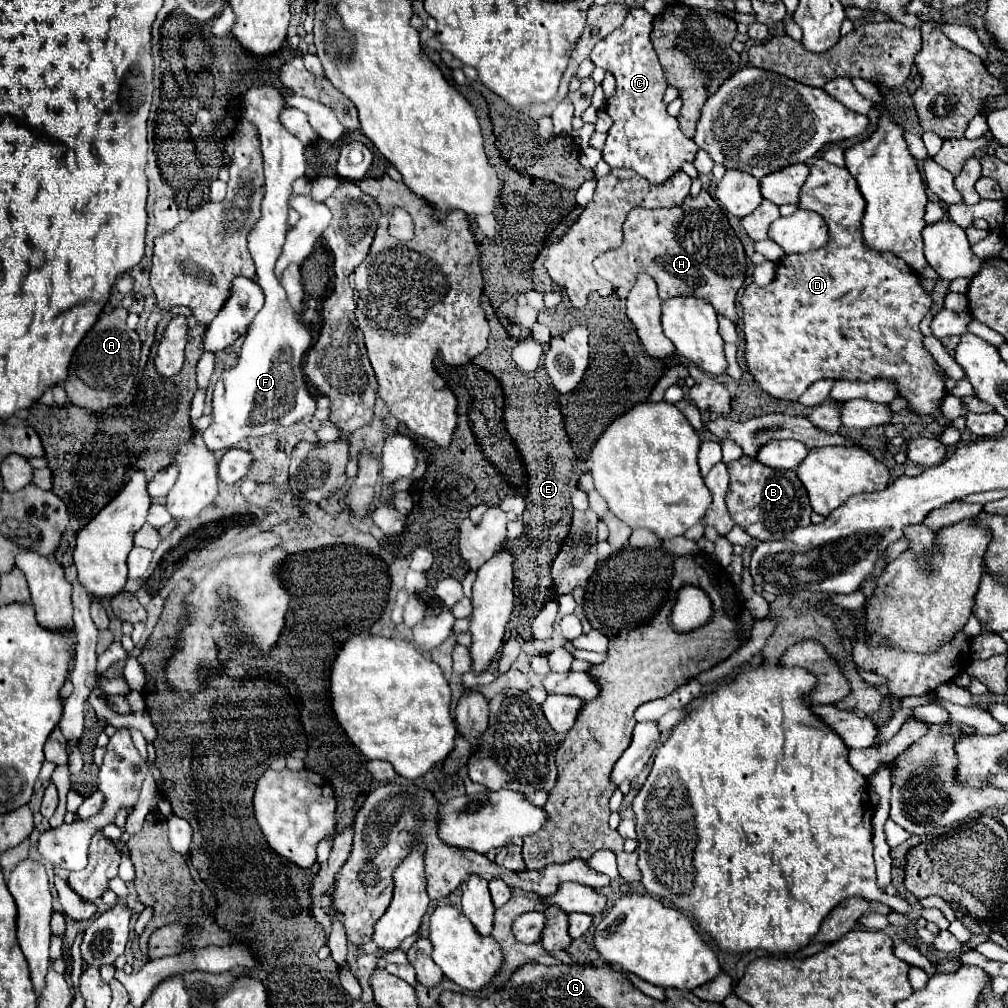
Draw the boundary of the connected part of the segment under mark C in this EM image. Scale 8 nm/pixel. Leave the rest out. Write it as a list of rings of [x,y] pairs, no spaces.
[[[630,9],[622,27],[596,43],[590,59],[596,67],[612,71],[616,77],[616,91],[612,99],[606,101],[606,113],[614,125],[602,149],[604,161],[610,167],[632,169],[646,181],[652,181],[652,185],[662,185],[674,177],[686,161],[694,163],[698,145],[682,133],[678,119],[668,113],[668,103],[664,101],[666,73],[650,43],[650,31],[652,15],[646,9]]]

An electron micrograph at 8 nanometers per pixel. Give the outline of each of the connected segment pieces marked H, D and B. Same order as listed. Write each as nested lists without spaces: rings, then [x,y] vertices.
[[[702,191],[698,197],[688,195],[682,205],[670,209],[632,209],[624,223],[622,245],[596,257],[594,267],[600,277],[614,285],[614,293],[620,299],[628,297],[636,275],[646,273],[656,281],[662,301],[670,297],[698,297],[708,301],[722,317],[738,323],[736,293],[746,281],[748,261],[726,213],[708,191]]]
[[[816,159],[810,167],[810,175],[800,191],[800,203],[798,207],[802,209],[810,209],[810,211],[816,211],[820,213],[826,223],[828,223],[828,229],[830,229],[830,241],[826,247],[822,249],[816,249],[816,251],[810,251],[810,253],[800,253],[800,255],[784,255],[778,263],[778,275],[776,279],[766,285],[766,287],[758,287],[758,285],[748,285],[744,289],[744,295],[742,295],[742,309],[744,309],[744,339],[746,339],[746,365],[748,365],[748,371],[754,375],[754,379],[762,385],[762,389],[776,397],[776,399],[788,399],[788,401],[796,401],[814,381],[818,379],[824,379],[824,377],[830,377],[830,379],[850,379],[850,381],[872,381],[872,379],[878,379],[878,377],[888,377],[892,381],[896,381],[896,387],[900,391],[900,395],[904,395],[908,401],[910,401],[910,409],[914,409],[916,413],[920,415],[934,415],[934,419],[940,421],[942,427],[948,427],[950,423],[940,415],[940,401],[944,397],[944,379],[942,375],[938,375],[940,367],[936,365],[936,361],[932,359],[932,355],[924,349],[922,345],[922,333],[918,329],[920,321],[924,319],[924,315],[930,311],[930,305],[932,305],[932,299],[930,295],[920,287],[920,279],[918,279],[918,273],[910,271],[908,265],[904,265],[902,259],[890,255],[890,253],[870,253],[868,249],[864,249],[864,243],[862,243],[862,235],[860,235],[860,219],[864,215],[864,197],[854,181],[854,177],[848,173],[848,169],[844,167],[834,167],[830,165],[828,161],[824,159]]]
[[[742,455],[738,461],[728,463],[730,491],[726,495],[730,517],[740,525],[750,537],[758,541],[774,541],[788,537],[796,527],[810,525],[812,507],[808,503],[808,493],[802,487],[796,471],[778,471],[762,465],[754,457]]]

